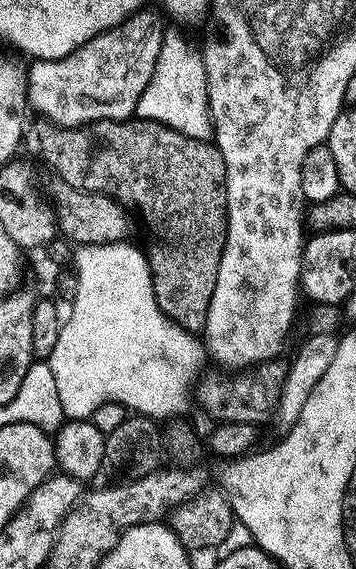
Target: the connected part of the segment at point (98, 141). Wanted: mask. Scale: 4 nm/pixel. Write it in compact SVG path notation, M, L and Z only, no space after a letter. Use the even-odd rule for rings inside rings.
M138 117L98 119L82 127L61 127L50 121L39 121L35 139L44 161L68 183L68 188L108 195L127 209L136 207L163 231L165 238L171 239L164 247L149 251L153 293L160 309L178 326L190 333L202 332L207 326L209 301L217 285L217 269L227 240L227 170L214 142L185 137L177 129Z

